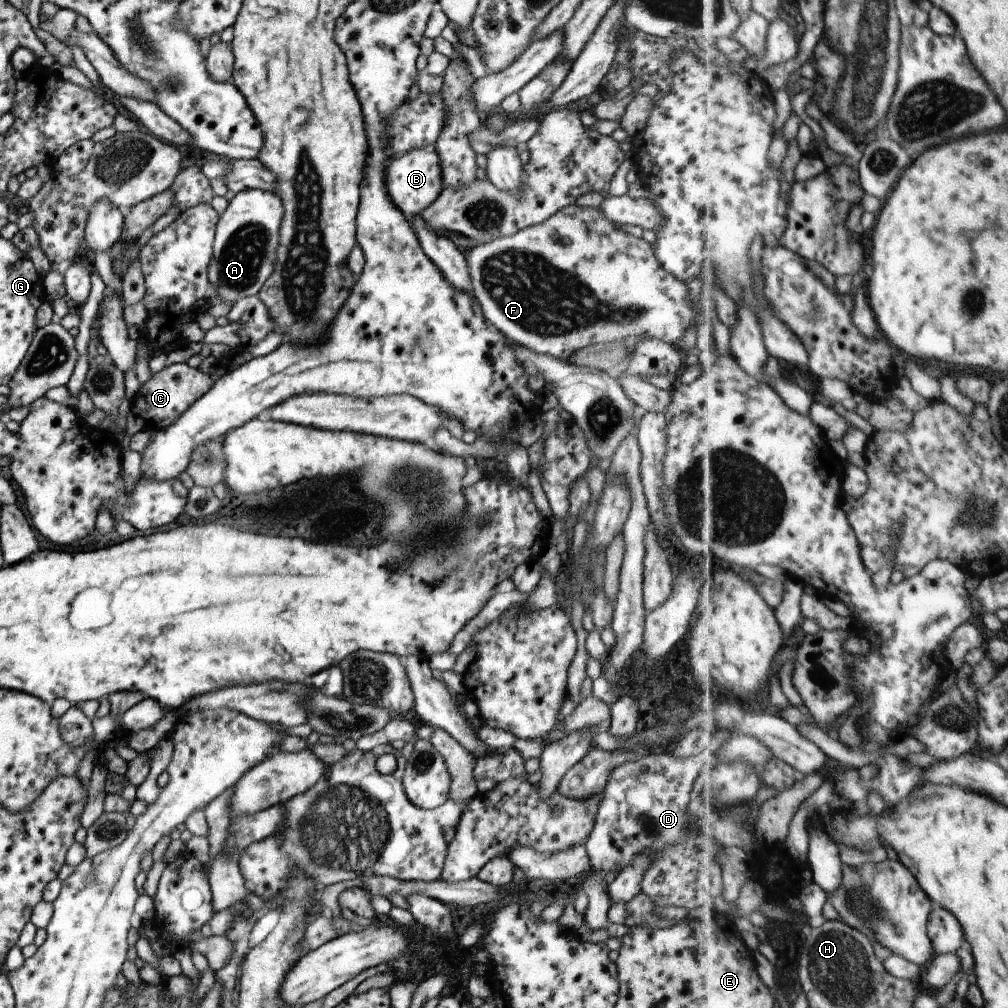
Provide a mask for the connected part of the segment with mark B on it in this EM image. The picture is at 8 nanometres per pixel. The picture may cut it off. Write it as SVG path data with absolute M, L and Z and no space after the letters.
M434 144L423 148L411 148L402 155L392 157L385 167L385 190L389 200L403 216L416 216L426 209L442 191L439 158Z

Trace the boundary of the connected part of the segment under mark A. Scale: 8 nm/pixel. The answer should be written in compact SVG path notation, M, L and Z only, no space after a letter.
M245 189L235 193L223 214L218 216L215 225L211 262L207 266L207 280L211 284L208 293L212 291L220 302L235 302L258 293L275 266L273 260L275 260L277 232L279 232L277 224L281 222L281 214L283 214L281 202L273 191Z

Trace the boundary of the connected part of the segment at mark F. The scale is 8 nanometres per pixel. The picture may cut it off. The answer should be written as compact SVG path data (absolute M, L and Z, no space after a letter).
M566 206L555 212L553 216L549 216L547 220L522 228L511 236L497 238L487 243L476 243L469 251L463 252L463 258L465 264L467 264L469 280L471 280L471 294L477 300L484 320L487 324L495 327L506 340L521 346L521 348L527 348L529 352L535 352L535 354L549 354L553 358L569 362L569 356L575 350L581 350L586 346L613 341L630 342L637 340L638 337L647 336L647 338L659 338L659 340L674 346L686 346L695 356L698 356L707 352L708 344L713 336L711 334L710 318L700 316L703 304L696 297L695 287L677 280L673 274L665 272L657 264L651 244L647 243L642 237L637 238L637 236L617 230L615 224L611 224L609 220L603 218L603 214L598 207Z

